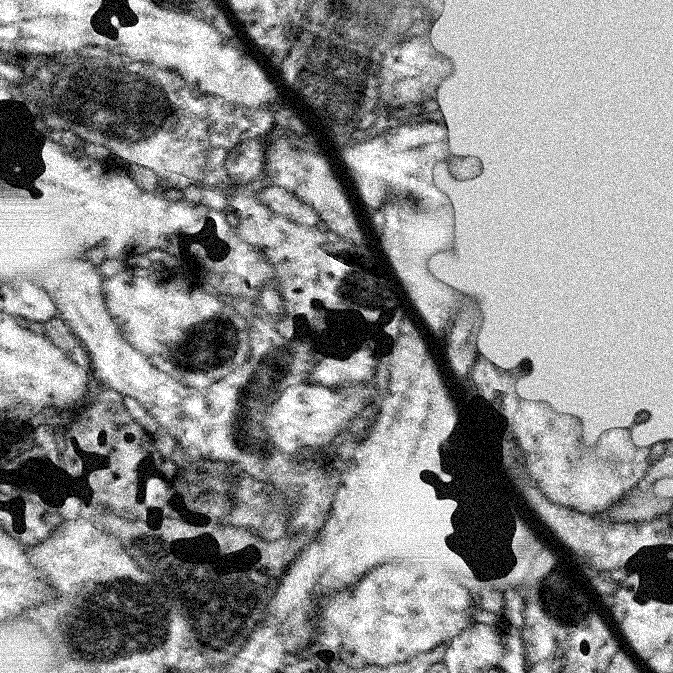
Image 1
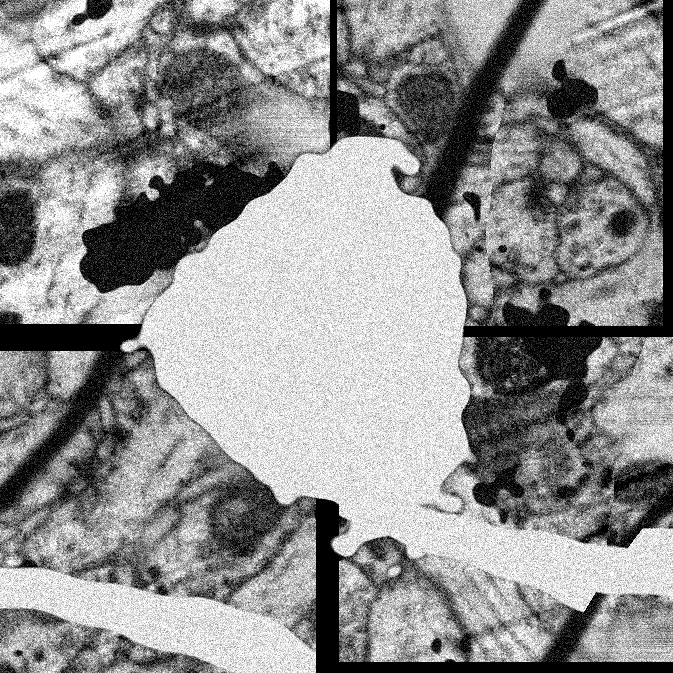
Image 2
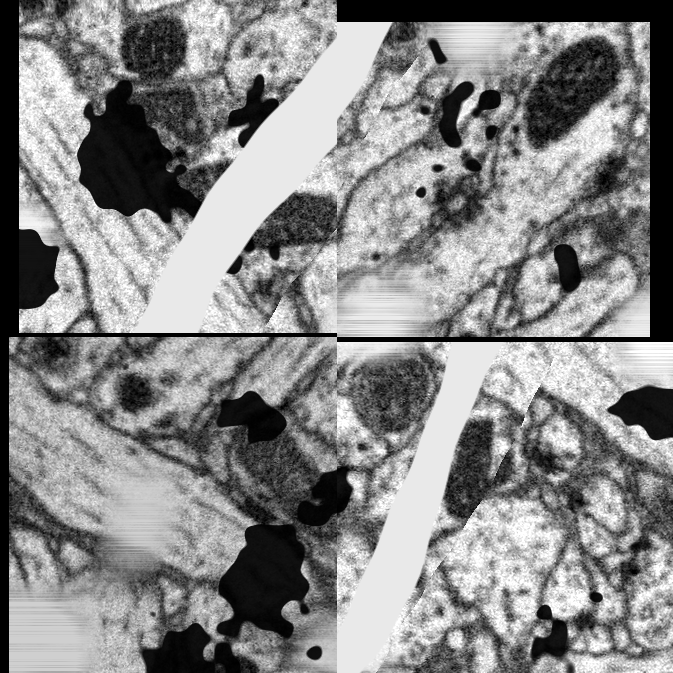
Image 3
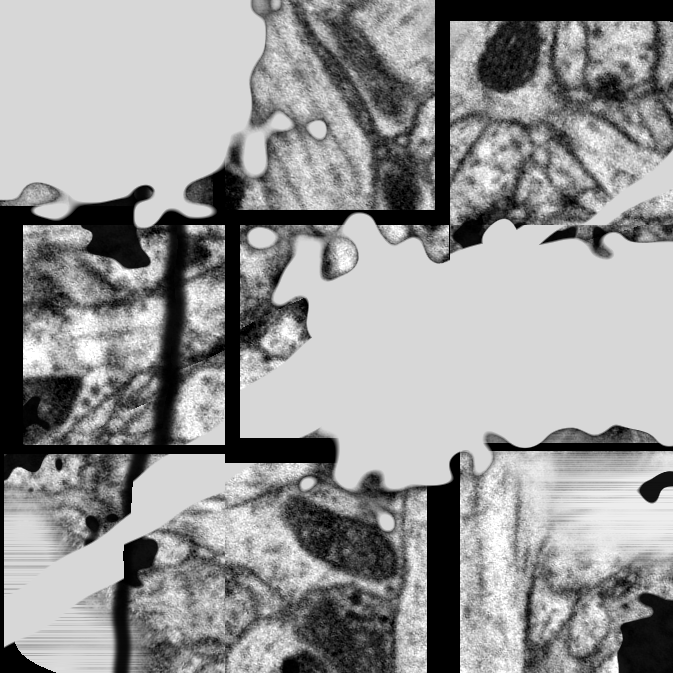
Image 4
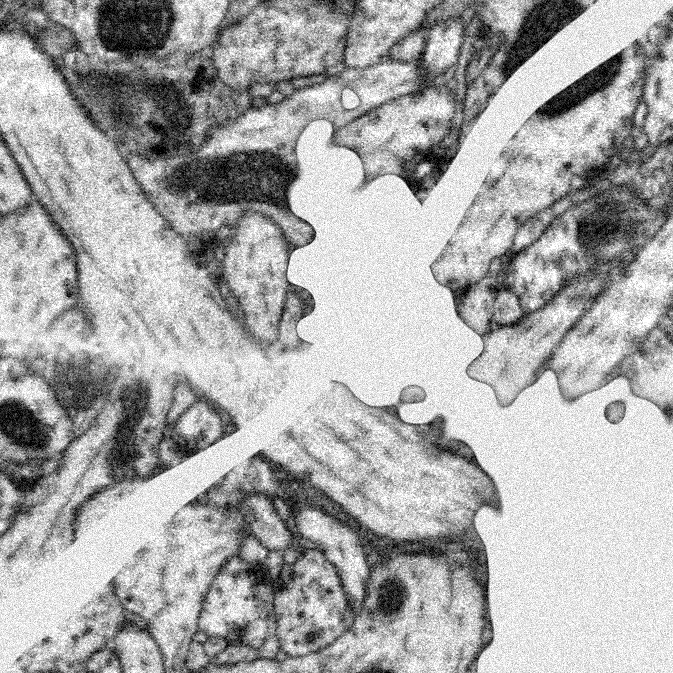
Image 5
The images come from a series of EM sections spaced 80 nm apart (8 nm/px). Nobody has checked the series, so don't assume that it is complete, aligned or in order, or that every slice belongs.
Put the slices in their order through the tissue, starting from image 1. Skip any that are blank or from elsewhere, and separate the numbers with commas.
1, 2, 5, 3, 4

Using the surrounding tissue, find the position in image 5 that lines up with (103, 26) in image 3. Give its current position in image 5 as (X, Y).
(81, 5)

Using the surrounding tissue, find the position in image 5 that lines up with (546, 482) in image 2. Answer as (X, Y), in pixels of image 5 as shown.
(163, 136)

